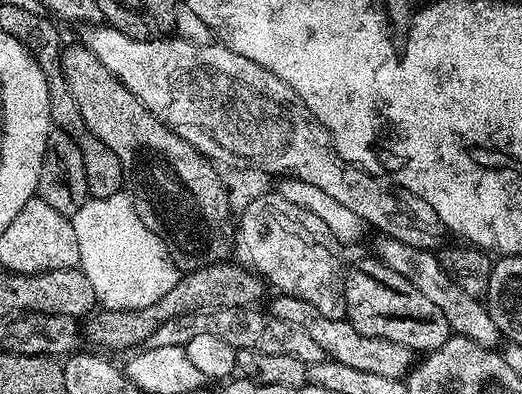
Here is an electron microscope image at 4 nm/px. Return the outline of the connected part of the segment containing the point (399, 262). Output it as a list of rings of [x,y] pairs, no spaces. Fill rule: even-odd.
[[[387,238],[378,255],[386,266],[410,280],[418,289],[418,293],[422,293],[422,297],[430,297],[430,301],[434,301],[434,305],[442,309],[442,317],[446,317],[449,328],[455,334],[483,347],[495,348],[496,342],[501,342],[502,336],[497,331],[487,306],[477,296],[458,286],[433,252],[414,249],[414,245],[402,245],[397,239]]]

